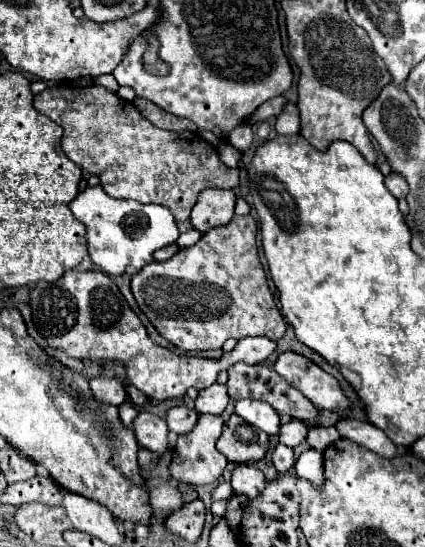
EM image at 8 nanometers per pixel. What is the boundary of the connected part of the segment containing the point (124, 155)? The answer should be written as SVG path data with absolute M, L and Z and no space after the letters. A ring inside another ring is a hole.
M66 86L66 88L46 88L44 92L34 96L34 108L46 114L50 120L58 122L64 128L60 146L64 154L76 162L84 172L96 174L100 178L102 190L112 198L132 198L144 204L160 204L166 206L176 222L188 220L190 210L196 204L196 198L206 188L236 188L240 180L238 168L228 168L220 162L218 150L206 142L196 132L168 132L156 128L146 120L132 102L118 98L116 94L108 92L104 86Z

